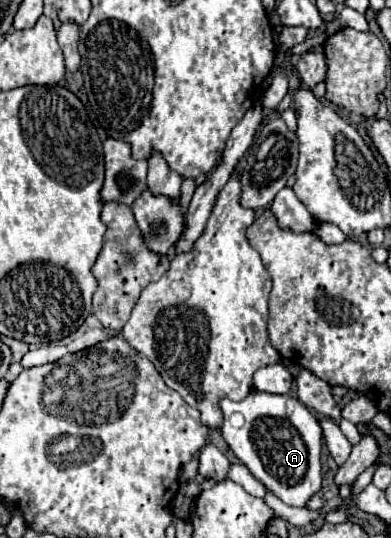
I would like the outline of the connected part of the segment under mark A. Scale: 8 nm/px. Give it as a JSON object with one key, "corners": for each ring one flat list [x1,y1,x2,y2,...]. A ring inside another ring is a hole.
{"corners":[[258,390,250,392,240,402,224,398,220,406,224,412,222,436,236,458,246,464,274,496,290,506,304,506,322,486,322,428,316,416,300,400,288,394,280,396]]}

